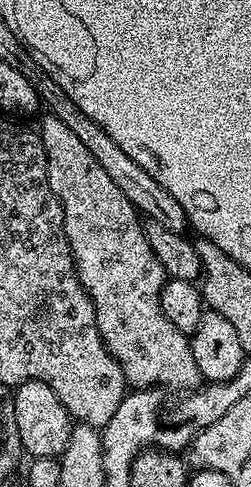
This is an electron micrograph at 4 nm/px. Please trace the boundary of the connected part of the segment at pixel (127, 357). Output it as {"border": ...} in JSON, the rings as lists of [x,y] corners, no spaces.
{"border":[[[45,114],[43,118],[38,134],[46,153],[48,187],[64,210],[72,259],[94,305],[98,333],[106,349],[120,362],[124,378],[133,388],[160,388],[172,393],[197,390],[202,380],[189,336],[174,329],[162,313],[160,294],[166,276],[162,261],[154,257],[146,241],[141,216],[82,140],[58,117]]]}

